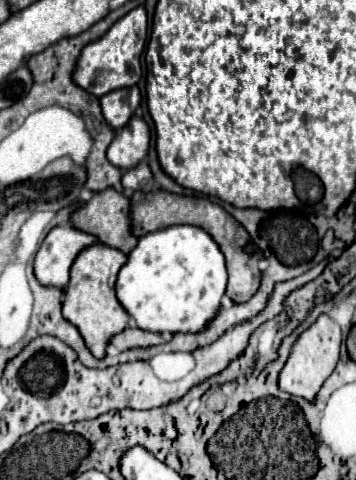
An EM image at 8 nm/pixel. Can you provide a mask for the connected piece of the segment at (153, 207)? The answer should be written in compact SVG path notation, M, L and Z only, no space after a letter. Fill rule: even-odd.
M152 190L152 192L134 192L130 196L130 230L136 238L150 234L154 230L162 230L174 224L192 224L202 230L206 230L212 240L220 246L224 258L226 258L226 270L228 270L228 286L226 296L232 298L232 302L246 302L250 300L258 286L260 286L260 270L258 260L262 258L260 250L252 244L248 232L218 204L196 198L196 196L180 196L166 190Z

